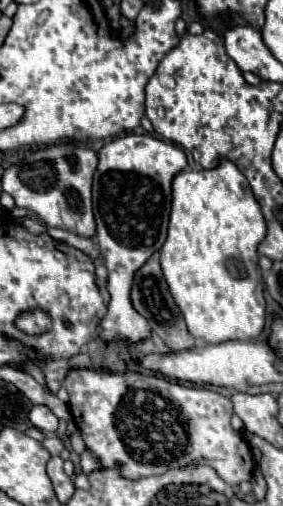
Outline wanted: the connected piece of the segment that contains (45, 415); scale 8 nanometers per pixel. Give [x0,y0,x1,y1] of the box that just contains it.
[30,406,58,432]

